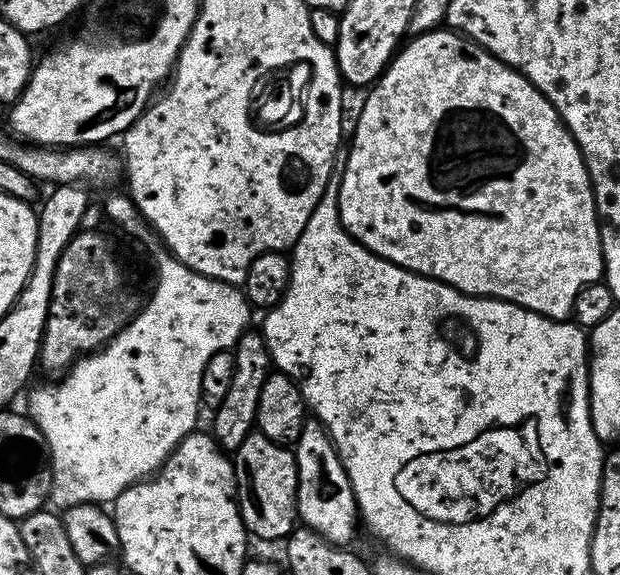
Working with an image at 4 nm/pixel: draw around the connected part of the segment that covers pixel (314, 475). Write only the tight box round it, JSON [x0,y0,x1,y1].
[293,422,361,547]

